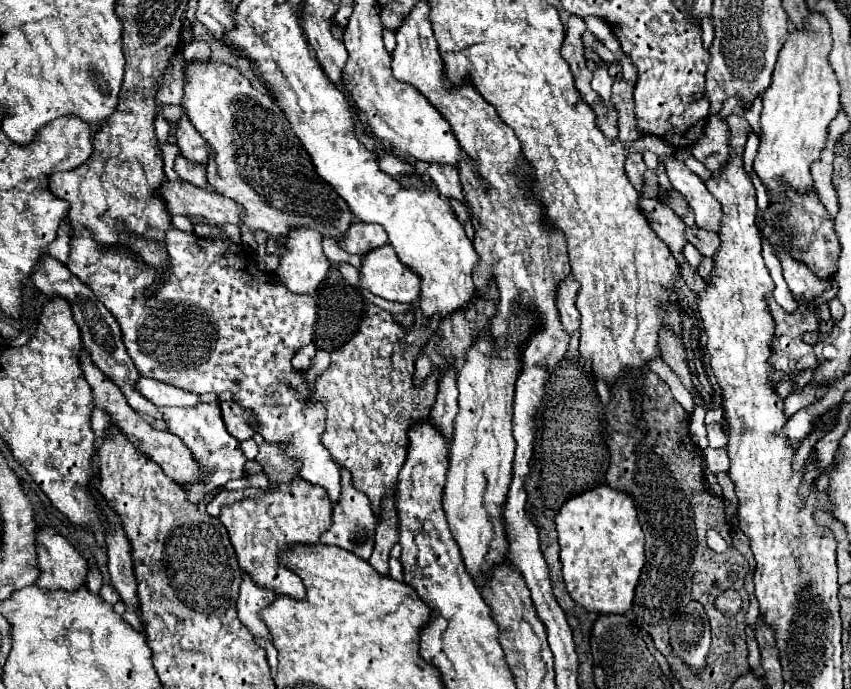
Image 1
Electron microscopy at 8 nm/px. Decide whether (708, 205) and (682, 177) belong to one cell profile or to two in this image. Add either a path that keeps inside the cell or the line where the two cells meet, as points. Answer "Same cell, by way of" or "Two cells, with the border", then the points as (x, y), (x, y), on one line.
Same cell, by way of (692, 183)

